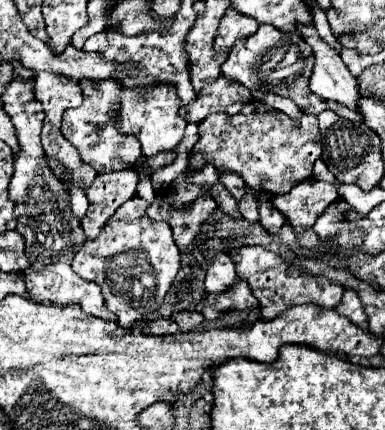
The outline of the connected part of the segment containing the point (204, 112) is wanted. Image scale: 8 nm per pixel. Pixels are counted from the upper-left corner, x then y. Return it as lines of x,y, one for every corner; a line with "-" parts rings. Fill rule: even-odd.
220,76
216,82
208,84
208,88
204,88
204,92
192,100
192,104
182,106
178,112
188,124
200,124
210,114
236,114
248,102
252,102
252,94
244,86
228,84
228,80

